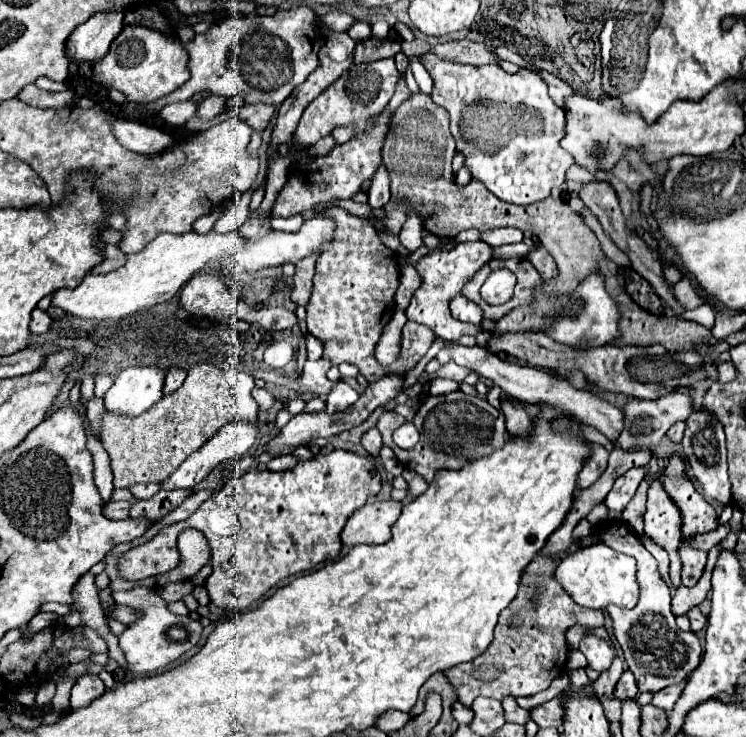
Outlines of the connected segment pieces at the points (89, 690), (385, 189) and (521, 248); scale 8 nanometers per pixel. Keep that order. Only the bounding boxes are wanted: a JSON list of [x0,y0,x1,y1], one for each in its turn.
[[70,674,106,708],[368,166,390,208],[494,244,530,258]]

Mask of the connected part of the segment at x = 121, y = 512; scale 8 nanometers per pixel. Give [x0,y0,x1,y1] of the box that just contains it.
[104,500,130,518]

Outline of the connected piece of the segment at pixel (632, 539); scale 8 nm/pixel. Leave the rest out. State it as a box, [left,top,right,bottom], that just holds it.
[592,520,702,692]

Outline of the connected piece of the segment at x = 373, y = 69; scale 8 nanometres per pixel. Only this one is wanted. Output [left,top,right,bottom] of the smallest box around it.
[296,58,400,146]

